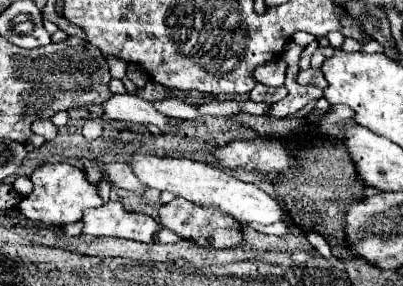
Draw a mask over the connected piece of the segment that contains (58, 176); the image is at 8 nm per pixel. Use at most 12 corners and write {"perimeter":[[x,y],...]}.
{"perimeter":[[68,162],[32,172],[18,210],[44,224],[72,224],[102,206],[86,172]]}

